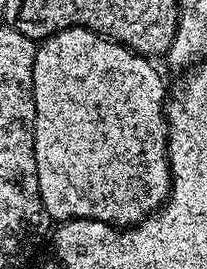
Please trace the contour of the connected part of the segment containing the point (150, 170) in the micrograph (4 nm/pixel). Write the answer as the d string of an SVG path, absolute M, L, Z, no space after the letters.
M68 28L48 37L38 47L33 67L33 97L35 98L35 122L33 141L35 142L35 166L39 178L39 194L47 214L54 221L98 220L120 229L140 224L152 216L169 198L169 129L167 127L167 95L161 76L152 68L146 57L132 52L116 40L99 36L88 28Z

